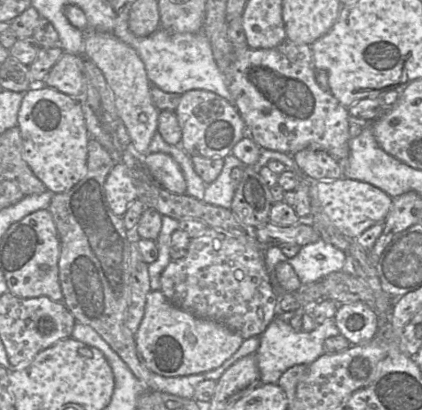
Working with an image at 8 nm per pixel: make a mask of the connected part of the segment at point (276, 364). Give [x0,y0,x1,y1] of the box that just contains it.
[255,317,340,384]

